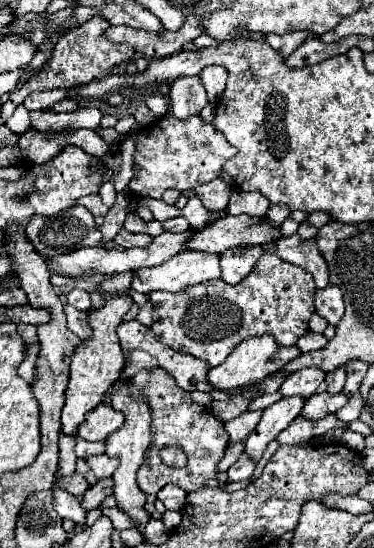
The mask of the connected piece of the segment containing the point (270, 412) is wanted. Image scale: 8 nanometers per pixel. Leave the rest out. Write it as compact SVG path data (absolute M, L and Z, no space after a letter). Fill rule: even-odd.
M285 397L273 405L269 405L263 411L263 417L257 425L257 429L249 435L245 451L251 455L253 461L259 461L267 443L273 441L287 425L301 415L301 405L305 405L305 397Z

